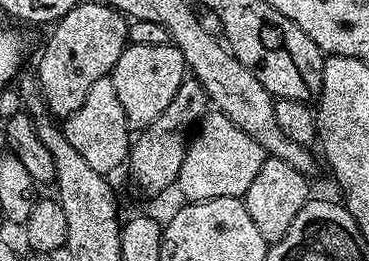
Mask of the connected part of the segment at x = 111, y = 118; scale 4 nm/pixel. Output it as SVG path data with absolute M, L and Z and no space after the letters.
M105 77L94 81L90 93L86 93L86 101L82 101L82 109L63 120L64 136L70 141L73 149L80 154L90 169L107 176L116 166L123 164L128 158L130 146L130 128L126 121L126 113L122 109L122 101L118 101L118 93L114 93L114 81Z

